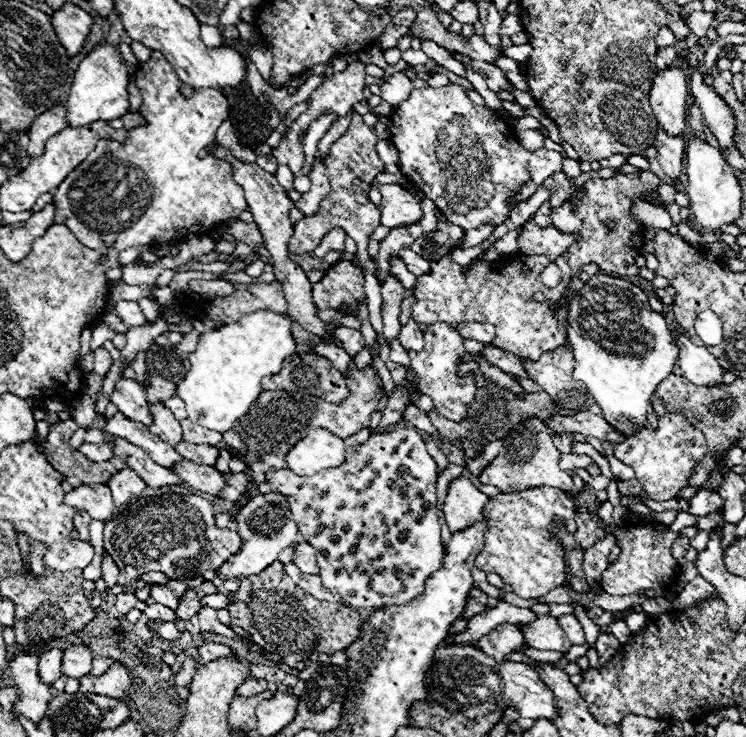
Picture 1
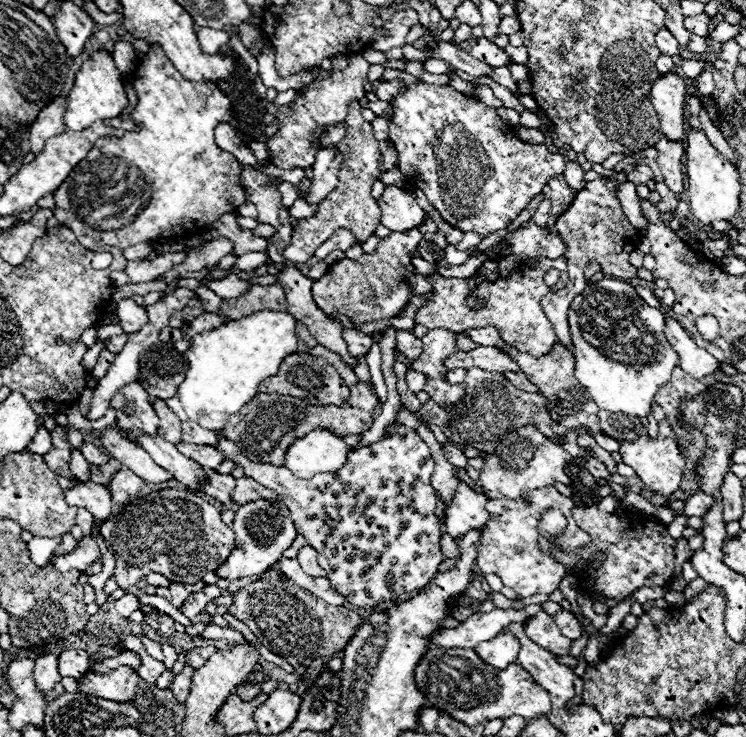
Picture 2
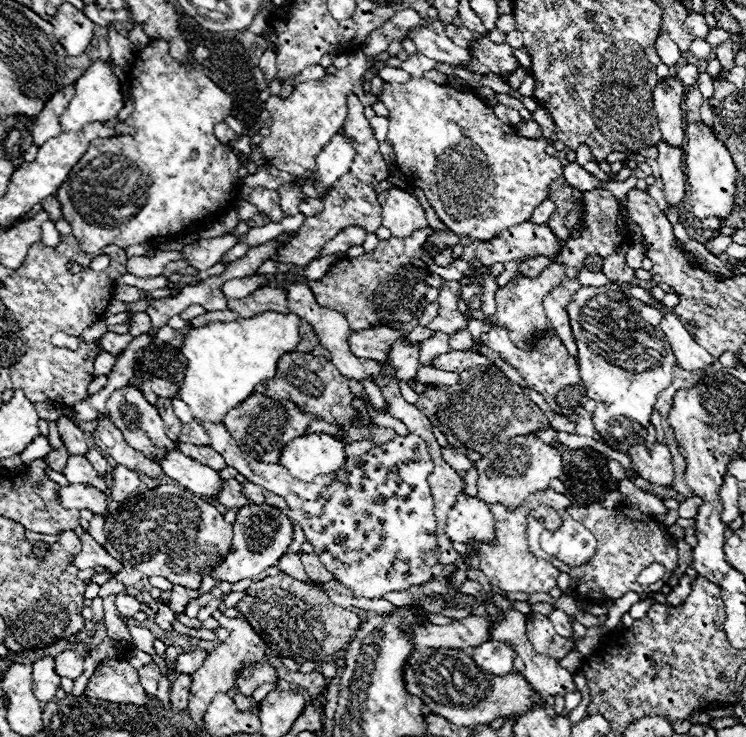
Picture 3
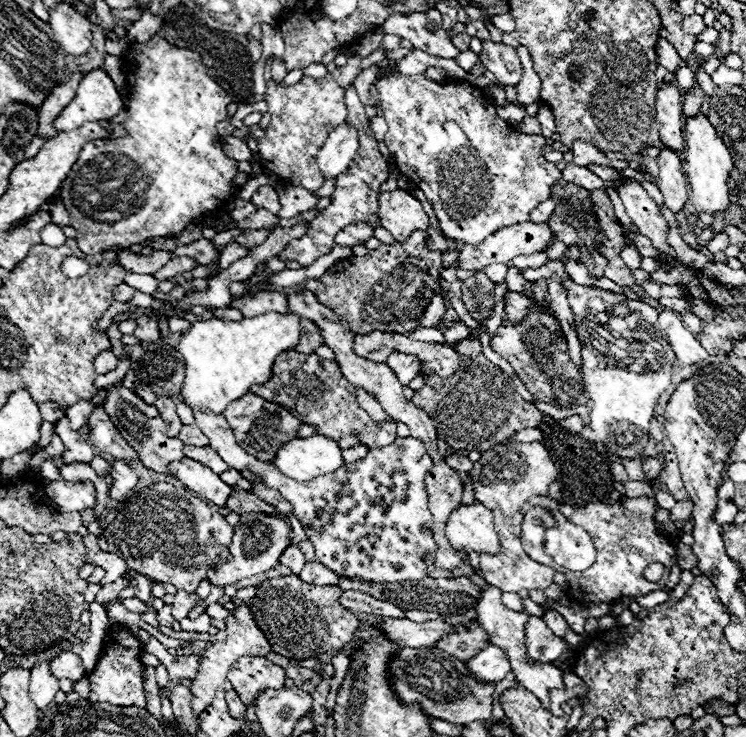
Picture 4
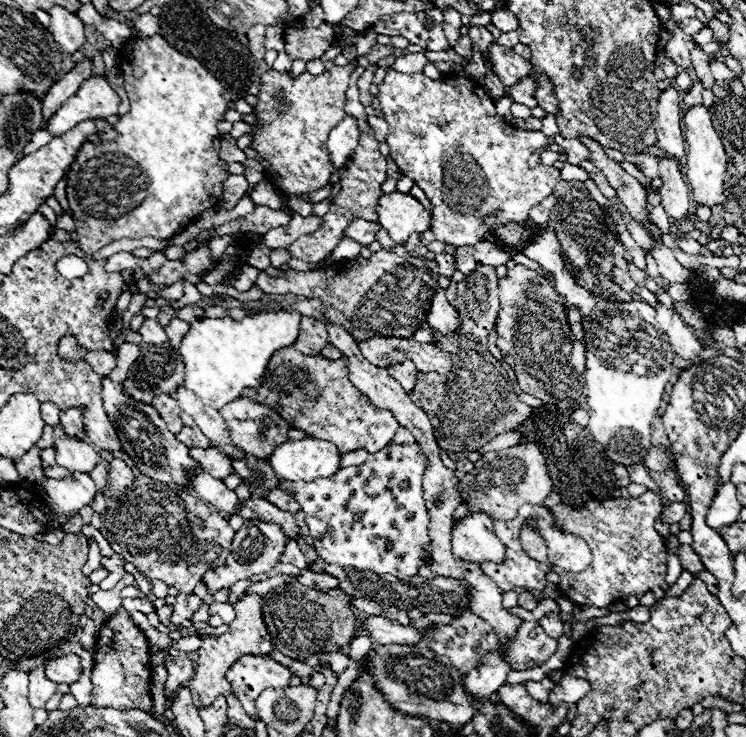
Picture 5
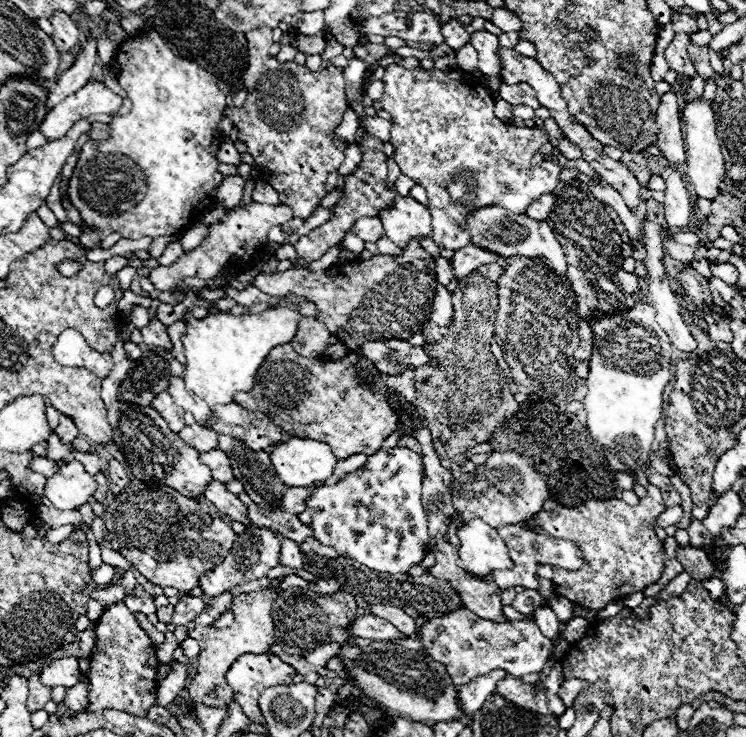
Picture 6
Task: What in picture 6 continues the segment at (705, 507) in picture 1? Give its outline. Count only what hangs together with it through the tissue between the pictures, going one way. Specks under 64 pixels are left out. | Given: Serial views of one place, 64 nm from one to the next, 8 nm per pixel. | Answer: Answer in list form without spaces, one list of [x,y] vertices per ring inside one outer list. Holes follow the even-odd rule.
[[[678,504],[678,506],[672,506],[672,508],[666,508],[660,516],[658,516],[658,520],[656,520],[656,526],[662,526],[662,528],[666,528],[666,526],[670,526],[670,524],[676,524],[678,520],[680,520],[680,516],[682,516],[682,506]]]

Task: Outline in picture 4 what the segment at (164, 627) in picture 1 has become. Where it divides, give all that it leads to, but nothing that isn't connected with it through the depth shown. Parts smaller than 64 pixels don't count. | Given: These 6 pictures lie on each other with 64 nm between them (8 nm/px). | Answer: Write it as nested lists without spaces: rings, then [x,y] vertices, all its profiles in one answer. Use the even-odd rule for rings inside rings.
[[[164,604],[164,608],[156,612],[156,620],[158,620],[158,624],[160,624],[160,626],[172,628],[172,624],[174,624],[176,620],[174,620],[174,616],[170,614],[170,604]]]

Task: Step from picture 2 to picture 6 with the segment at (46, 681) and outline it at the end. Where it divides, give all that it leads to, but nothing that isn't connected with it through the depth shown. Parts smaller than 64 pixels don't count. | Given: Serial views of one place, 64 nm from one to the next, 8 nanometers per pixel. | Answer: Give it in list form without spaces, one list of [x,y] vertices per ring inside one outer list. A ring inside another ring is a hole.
[[[32,674],[30,676],[30,694],[28,694],[28,710],[36,712],[40,708],[44,708],[44,704],[50,700],[52,696],[52,688],[44,686],[40,680],[40,674]]]

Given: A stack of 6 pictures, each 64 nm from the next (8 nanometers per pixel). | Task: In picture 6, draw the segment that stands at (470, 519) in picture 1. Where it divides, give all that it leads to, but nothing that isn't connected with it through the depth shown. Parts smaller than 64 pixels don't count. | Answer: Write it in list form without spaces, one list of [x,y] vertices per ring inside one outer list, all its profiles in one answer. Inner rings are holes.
[[[472,518],[468,524],[460,526],[456,530],[456,536],[460,540],[460,566],[470,574],[486,578],[492,570],[512,566],[506,544],[482,518]]]

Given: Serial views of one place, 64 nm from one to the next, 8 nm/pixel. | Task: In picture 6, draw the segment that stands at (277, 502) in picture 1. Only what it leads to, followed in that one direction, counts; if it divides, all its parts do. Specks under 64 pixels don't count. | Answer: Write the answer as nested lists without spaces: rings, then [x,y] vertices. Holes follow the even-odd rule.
[[[248,526],[240,536],[236,536],[236,542],[228,554],[228,558],[224,558],[224,562],[220,566],[216,566],[214,570],[208,570],[202,574],[200,578],[200,588],[204,590],[206,596],[218,596],[226,590],[232,590],[236,584],[242,582],[250,582],[256,578],[264,578],[268,570],[272,570],[274,566],[278,566],[278,558],[280,558],[280,540],[282,536],[278,536],[276,532],[272,532],[270,528],[264,526]]]

